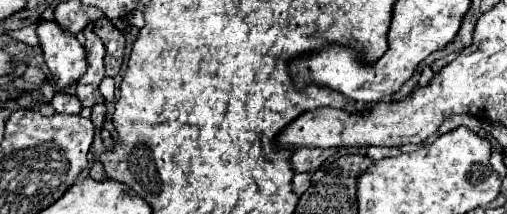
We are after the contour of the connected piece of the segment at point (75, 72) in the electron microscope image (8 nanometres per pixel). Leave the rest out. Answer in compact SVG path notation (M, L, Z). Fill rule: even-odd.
M40 20L36 32L54 82L58 86L76 82L86 70L86 52L76 36L60 28L56 20Z

